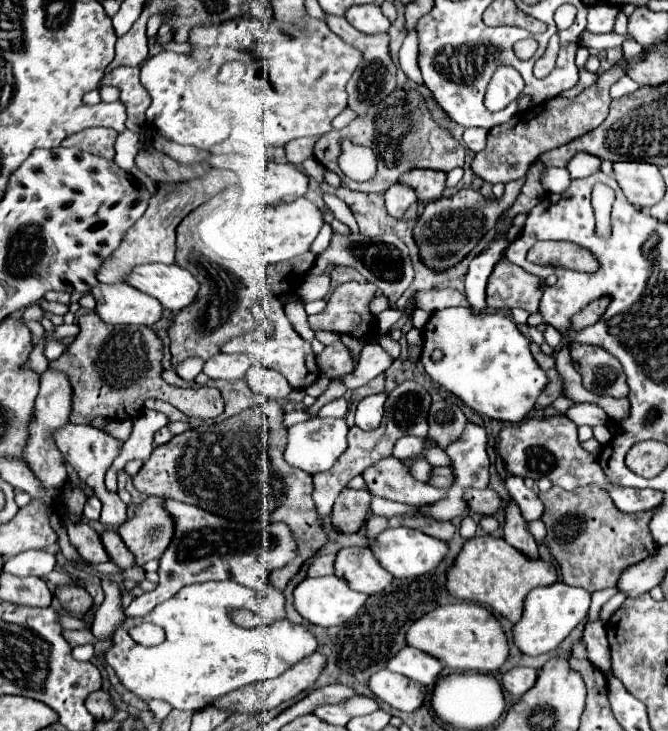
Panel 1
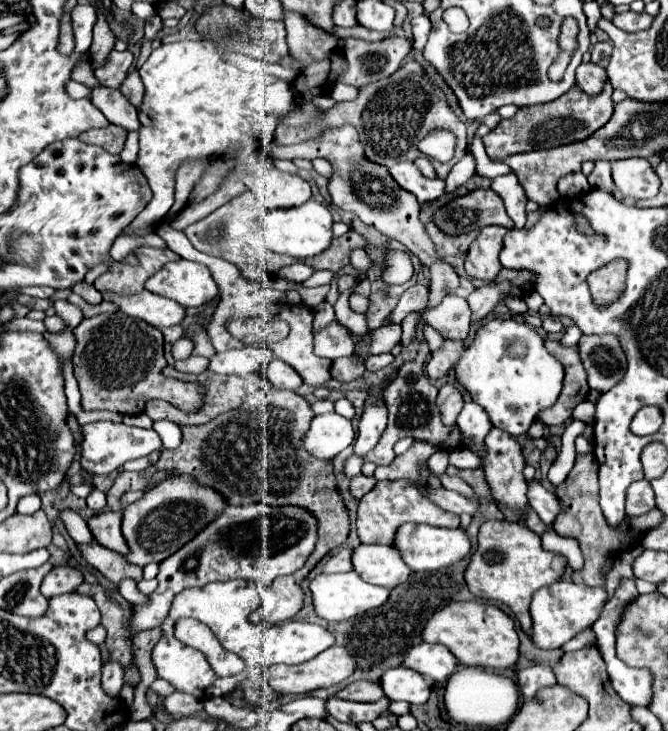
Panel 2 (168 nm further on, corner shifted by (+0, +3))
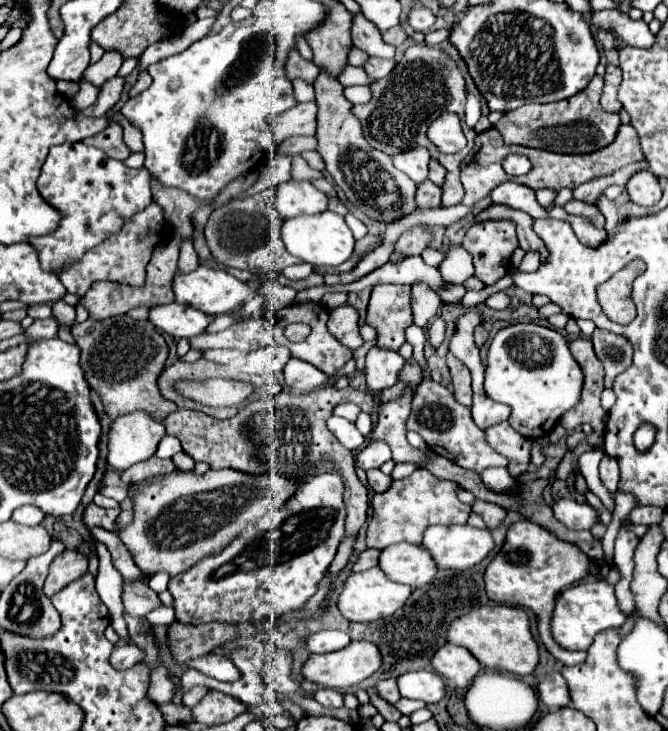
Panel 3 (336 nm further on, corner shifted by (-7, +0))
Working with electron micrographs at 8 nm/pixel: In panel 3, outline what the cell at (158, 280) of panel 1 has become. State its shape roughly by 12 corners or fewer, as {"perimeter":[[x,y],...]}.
{"perimeter":[[198,266],[174,278],[178,304],[206,314],[234,312],[248,286]]}

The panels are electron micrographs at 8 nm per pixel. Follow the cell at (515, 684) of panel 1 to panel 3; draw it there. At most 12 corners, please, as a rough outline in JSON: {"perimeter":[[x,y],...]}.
{"perimeter":[[560,672],[538,684],[538,696],[550,710],[570,704],[568,684]]}

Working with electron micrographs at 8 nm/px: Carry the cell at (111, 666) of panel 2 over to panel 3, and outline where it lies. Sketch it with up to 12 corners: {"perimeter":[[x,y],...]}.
{"perimeter":[[118,644],[110,662],[126,670],[144,658],[136,644]]}

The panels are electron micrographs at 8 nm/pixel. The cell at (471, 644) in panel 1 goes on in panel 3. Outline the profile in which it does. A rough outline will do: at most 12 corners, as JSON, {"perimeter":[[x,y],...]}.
{"perimeter":[[480,606],[448,642],[484,668],[532,674],[538,644],[524,608]]}

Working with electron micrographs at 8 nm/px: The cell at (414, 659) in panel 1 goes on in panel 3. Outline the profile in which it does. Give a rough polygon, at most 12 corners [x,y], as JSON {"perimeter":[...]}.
{"perimeter":[[444,644],[432,666],[466,688],[482,670],[462,646]]}

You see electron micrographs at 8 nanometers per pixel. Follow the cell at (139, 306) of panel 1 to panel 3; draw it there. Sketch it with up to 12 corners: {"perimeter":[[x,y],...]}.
{"perimeter":[[182,304],[156,306],[150,322],[174,336],[206,332],[214,316]]}

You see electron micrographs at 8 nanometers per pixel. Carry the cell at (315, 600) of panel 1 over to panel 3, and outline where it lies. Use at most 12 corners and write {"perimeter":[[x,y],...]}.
{"perimeter":[[382,568],[352,574],[338,598],[352,622],[394,614],[414,592]]}

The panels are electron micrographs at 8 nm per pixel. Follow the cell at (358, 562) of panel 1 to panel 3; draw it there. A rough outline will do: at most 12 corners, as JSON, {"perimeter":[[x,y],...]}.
{"perimeter":[[424,546],[382,550],[380,568],[394,582],[426,586],[438,572]]}

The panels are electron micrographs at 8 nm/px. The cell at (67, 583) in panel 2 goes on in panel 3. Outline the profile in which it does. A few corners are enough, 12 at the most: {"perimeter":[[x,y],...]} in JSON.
{"perimeter":[[64,550],[50,564],[44,594],[50,598],[88,570],[88,558]]}

